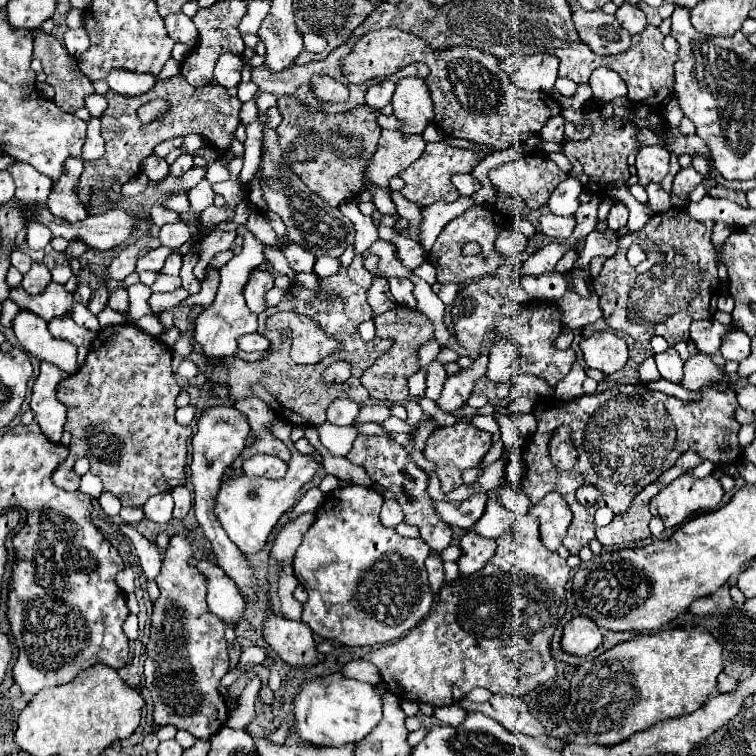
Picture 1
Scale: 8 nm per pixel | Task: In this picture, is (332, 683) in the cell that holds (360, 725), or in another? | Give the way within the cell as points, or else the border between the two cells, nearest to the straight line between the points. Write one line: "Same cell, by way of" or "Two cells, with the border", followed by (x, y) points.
Same cell, by way of (343, 725)

